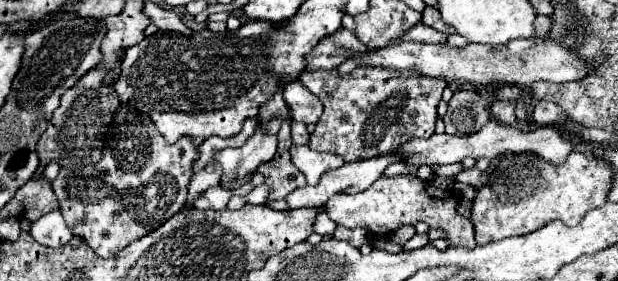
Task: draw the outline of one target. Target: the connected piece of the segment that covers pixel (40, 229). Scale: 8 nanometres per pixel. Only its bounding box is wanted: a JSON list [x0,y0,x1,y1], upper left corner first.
[30,211,72,247]

